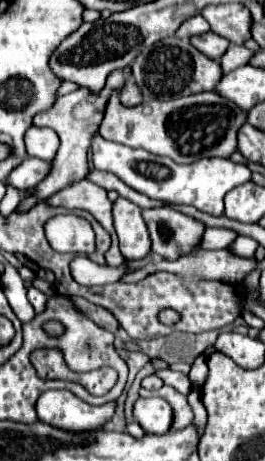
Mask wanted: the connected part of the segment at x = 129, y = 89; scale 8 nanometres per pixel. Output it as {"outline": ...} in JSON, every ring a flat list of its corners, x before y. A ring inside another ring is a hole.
{"outline":[[127,79,127,83,121,87,119,99,125,107,133,107,133,105,139,105,143,101,143,95,141,95,139,87,133,83,133,79]]}

